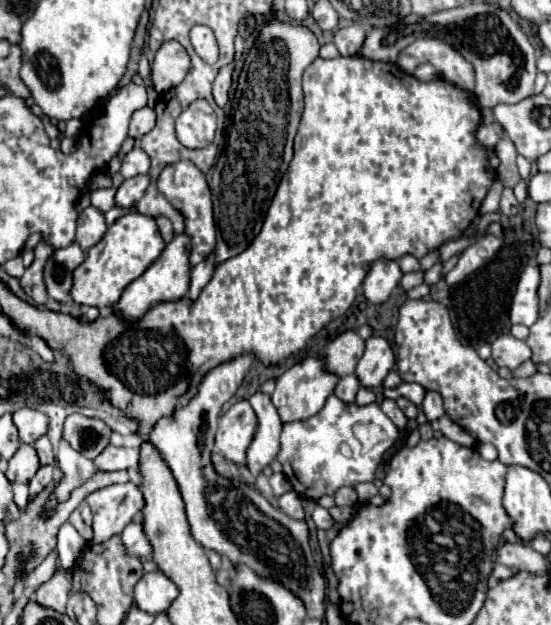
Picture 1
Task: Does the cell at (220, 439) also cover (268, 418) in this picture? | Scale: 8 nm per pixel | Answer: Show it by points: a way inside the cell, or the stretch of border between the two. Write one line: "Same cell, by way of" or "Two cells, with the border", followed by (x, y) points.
Two cells, with the border (246, 464), (246, 453), (255, 437), (258, 426), (257, 415), (247, 398)

